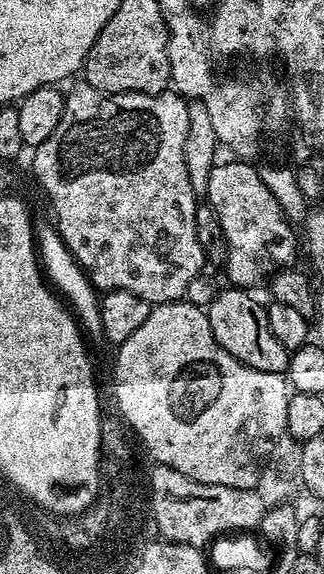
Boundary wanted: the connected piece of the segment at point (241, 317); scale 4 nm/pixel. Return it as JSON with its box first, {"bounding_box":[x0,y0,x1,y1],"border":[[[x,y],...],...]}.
{"bounding_box":[208,290,290,374],"border":[[[229,290],[220,292],[211,301],[210,307],[208,306],[212,333],[216,337],[216,341],[228,353],[232,353],[232,357],[236,357],[241,363],[252,369],[260,369],[264,373],[283,374],[290,363],[290,352],[284,349],[284,345],[280,345],[280,341],[276,341],[276,337],[272,337],[266,307],[258,304],[250,296],[253,294],[247,293],[245,290]]]}

